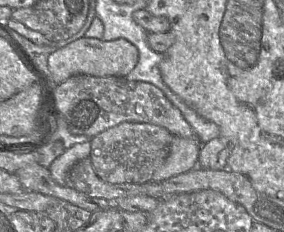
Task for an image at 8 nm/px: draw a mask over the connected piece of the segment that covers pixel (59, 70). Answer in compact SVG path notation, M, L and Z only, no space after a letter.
M83 37L56 50L49 56L49 79L54 85L57 85L74 75L126 77L136 66L138 57L138 49L127 39L119 38L112 41L103 41Z

